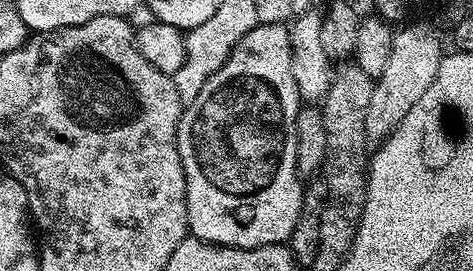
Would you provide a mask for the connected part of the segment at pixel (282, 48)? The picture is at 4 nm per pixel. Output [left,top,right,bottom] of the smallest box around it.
[178,23,303,249]

